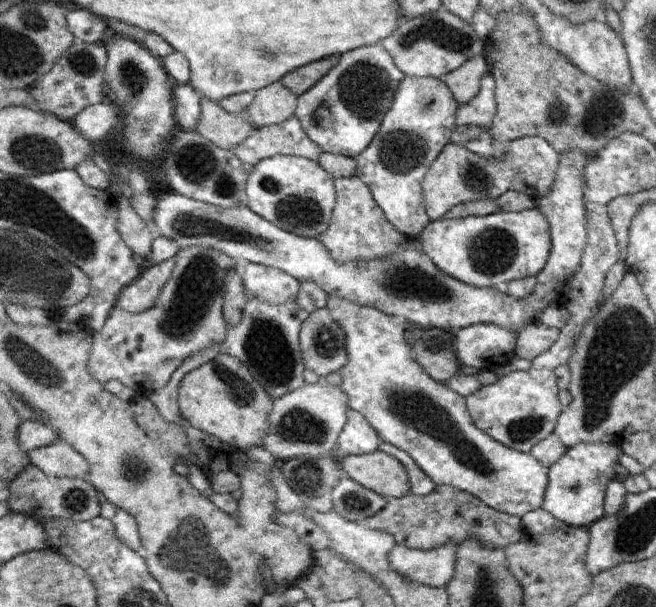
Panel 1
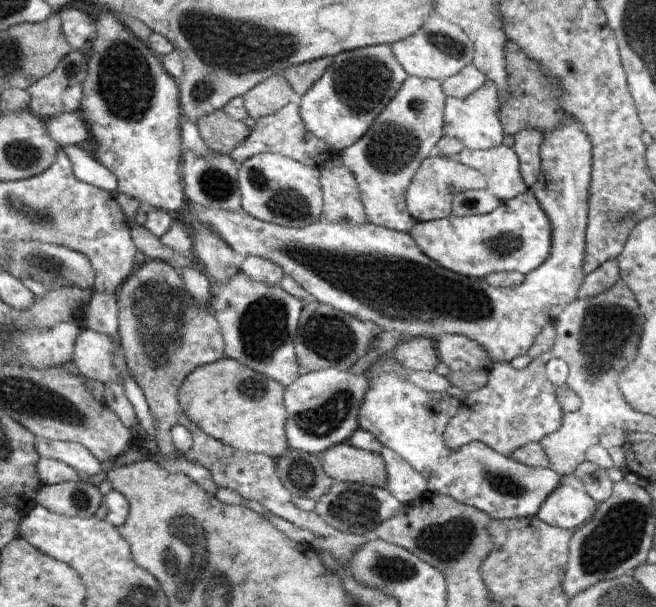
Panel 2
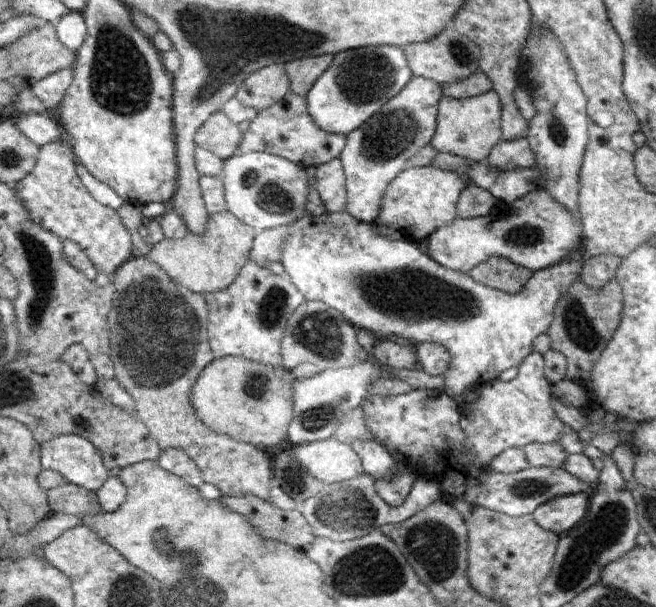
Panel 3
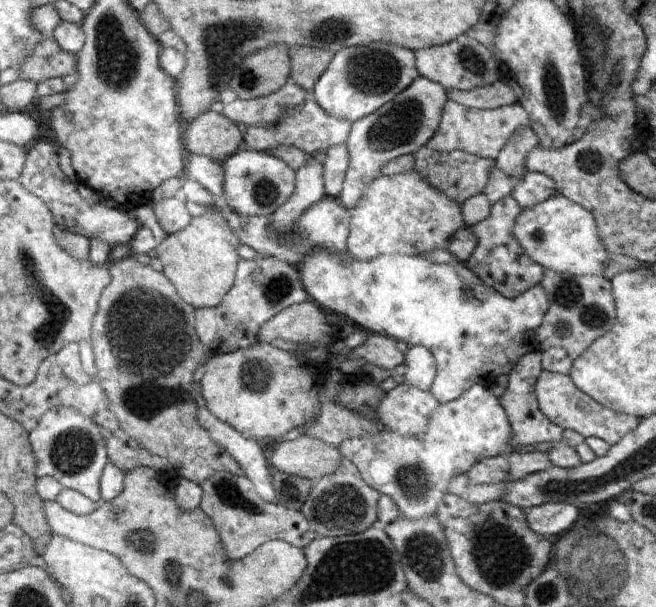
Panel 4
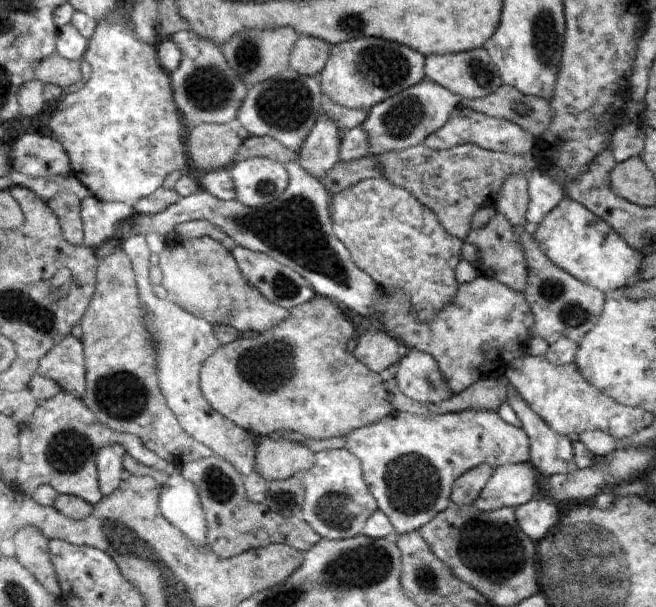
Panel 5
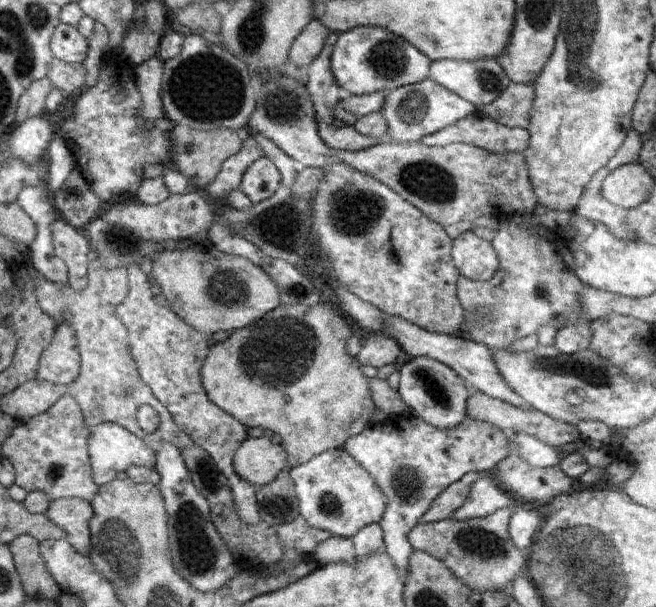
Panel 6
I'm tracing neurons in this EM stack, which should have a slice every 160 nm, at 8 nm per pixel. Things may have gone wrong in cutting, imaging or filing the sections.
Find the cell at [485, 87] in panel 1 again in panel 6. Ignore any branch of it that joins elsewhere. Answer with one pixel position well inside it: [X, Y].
[480, 131]

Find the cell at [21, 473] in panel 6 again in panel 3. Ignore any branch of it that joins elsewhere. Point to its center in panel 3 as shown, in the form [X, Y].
[79, 460]

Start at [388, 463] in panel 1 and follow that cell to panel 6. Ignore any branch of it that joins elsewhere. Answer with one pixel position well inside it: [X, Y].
[258, 461]

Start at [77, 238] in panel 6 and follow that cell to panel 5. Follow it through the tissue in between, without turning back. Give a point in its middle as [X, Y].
[6, 306]

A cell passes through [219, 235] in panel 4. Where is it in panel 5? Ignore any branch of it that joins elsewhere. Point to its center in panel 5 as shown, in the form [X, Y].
[201, 275]

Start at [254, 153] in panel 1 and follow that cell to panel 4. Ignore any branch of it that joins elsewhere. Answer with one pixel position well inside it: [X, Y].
[307, 128]

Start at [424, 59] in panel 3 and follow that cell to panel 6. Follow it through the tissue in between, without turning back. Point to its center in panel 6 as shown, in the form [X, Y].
[479, 82]

